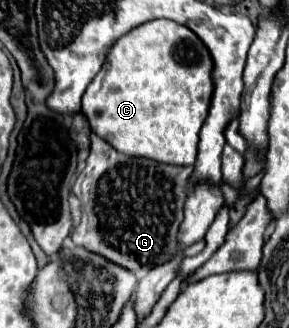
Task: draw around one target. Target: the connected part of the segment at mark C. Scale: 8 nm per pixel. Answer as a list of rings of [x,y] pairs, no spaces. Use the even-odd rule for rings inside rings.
[[[154,19],[148,21],[136,29],[132,29],[130,33],[122,35],[110,49],[104,67],[100,69],[100,73],[94,77],[94,81],[88,85],[84,97],[82,97],[82,113],[88,117],[92,131],[102,137],[104,141],[108,141],[112,147],[116,147],[118,151],[122,151],[124,155],[138,155],[138,157],[146,157],[146,159],[154,159],[158,163],[168,163],[168,165],[194,165],[196,163],[196,155],[198,155],[198,133],[200,127],[208,115],[208,107],[210,107],[210,97],[214,91],[214,83],[212,83],[212,69],[214,69],[214,61],[210,51],[206,49],[206,45],[198,39],[198,35],[194,31],[190,31],[186,25],[180,25],[176,21],[170,19]]]

